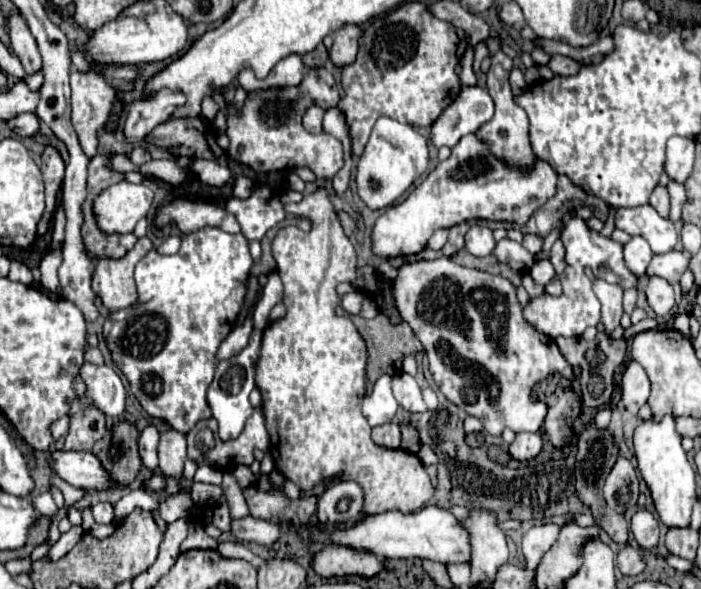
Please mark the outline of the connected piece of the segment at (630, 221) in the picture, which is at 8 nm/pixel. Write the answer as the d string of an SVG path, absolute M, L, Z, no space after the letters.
M652 205L618 209L616 227L630 235L644 237L650 243L654 253L668 253L674 249L674 245L678 241L674 223L670 219L662 217Z

